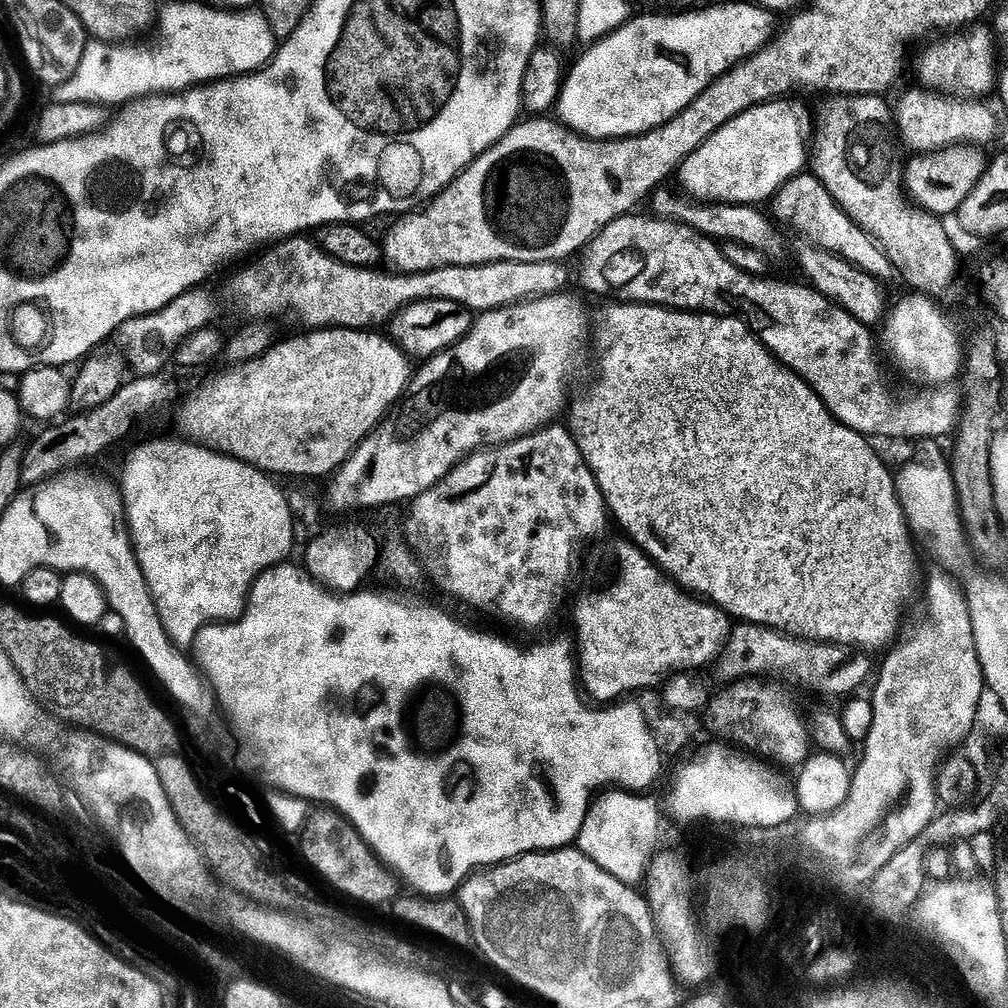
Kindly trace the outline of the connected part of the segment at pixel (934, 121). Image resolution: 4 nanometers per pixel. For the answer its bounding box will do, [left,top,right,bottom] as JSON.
[894,86,996,153]

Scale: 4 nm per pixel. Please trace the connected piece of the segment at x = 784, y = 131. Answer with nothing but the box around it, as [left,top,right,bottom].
[678,100,808,204]

